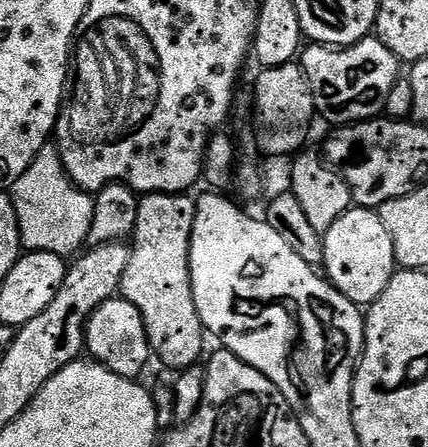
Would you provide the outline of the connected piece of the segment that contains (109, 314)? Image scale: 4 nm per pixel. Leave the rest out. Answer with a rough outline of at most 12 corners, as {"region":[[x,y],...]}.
{"region":[[122,296],[91,313],[86,353],[122,378],[153,358],[141,312]]}

